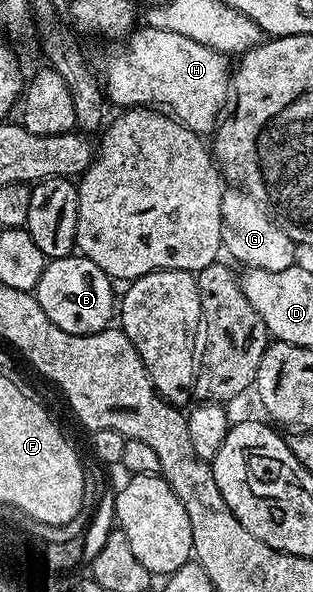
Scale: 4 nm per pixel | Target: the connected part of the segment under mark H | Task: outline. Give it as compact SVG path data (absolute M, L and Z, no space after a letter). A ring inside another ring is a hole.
M138 27L125 38L123 49L106 61L104 93L111 106L154 106L175 117L180 124L199 135L215 132L214 116L232 93L232 61L225 53L212 51L194 39L176 35L174 31L160 31Z

